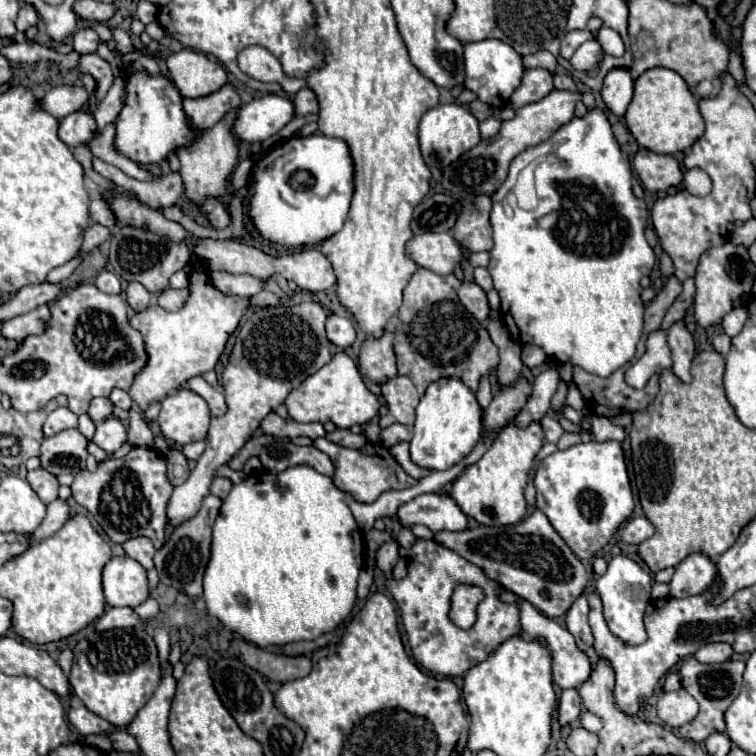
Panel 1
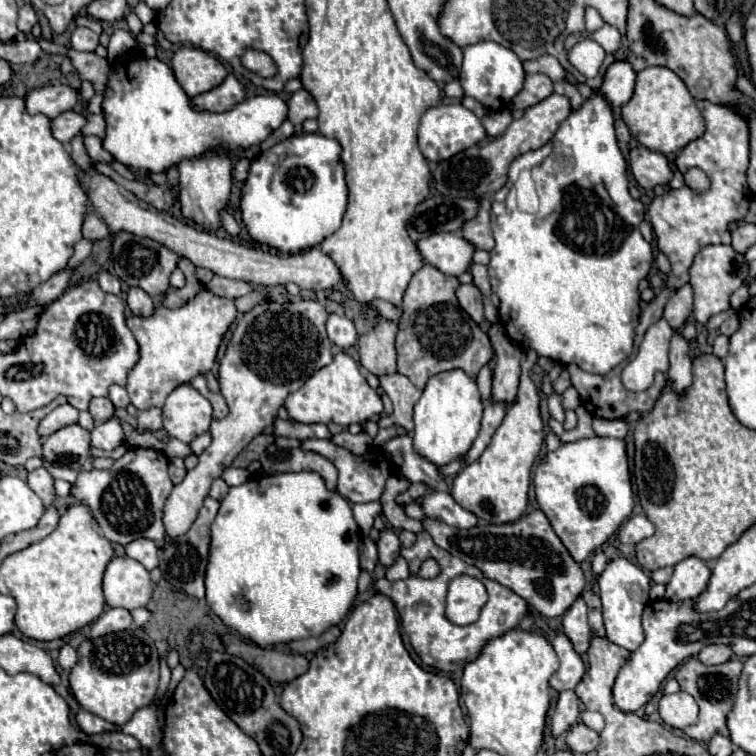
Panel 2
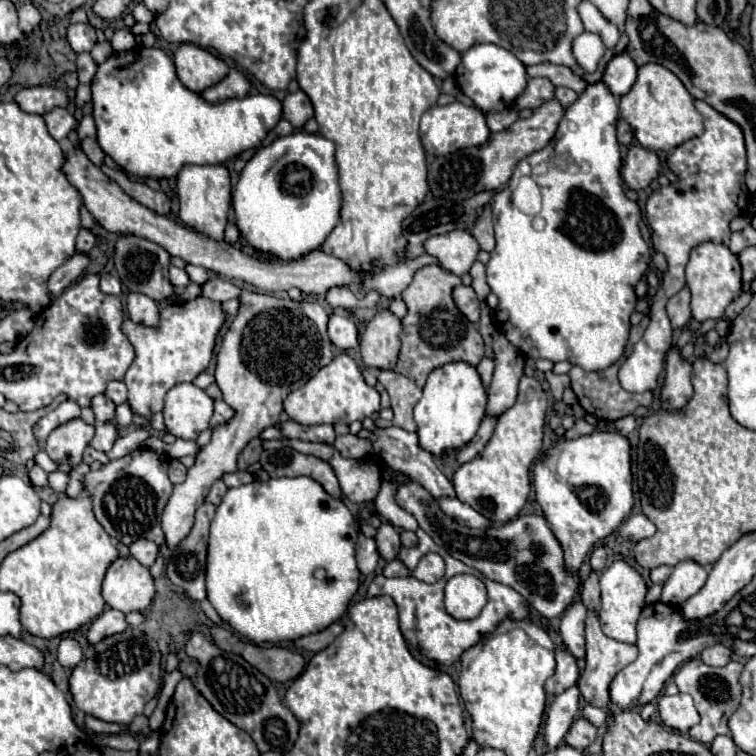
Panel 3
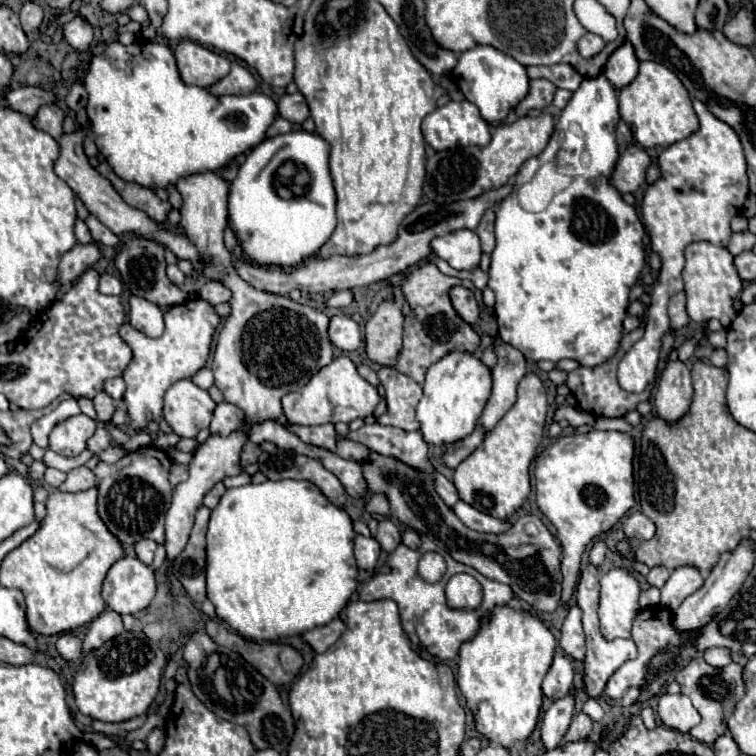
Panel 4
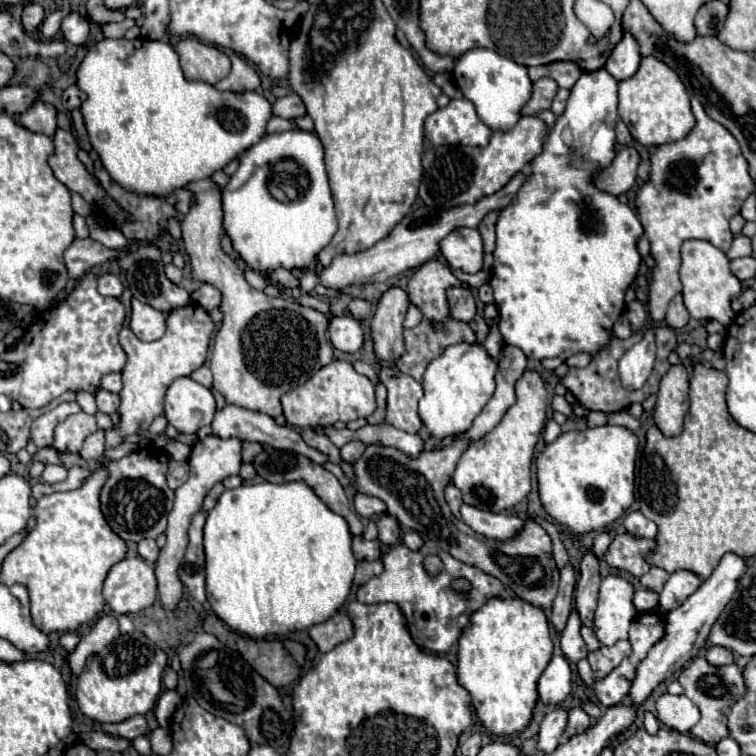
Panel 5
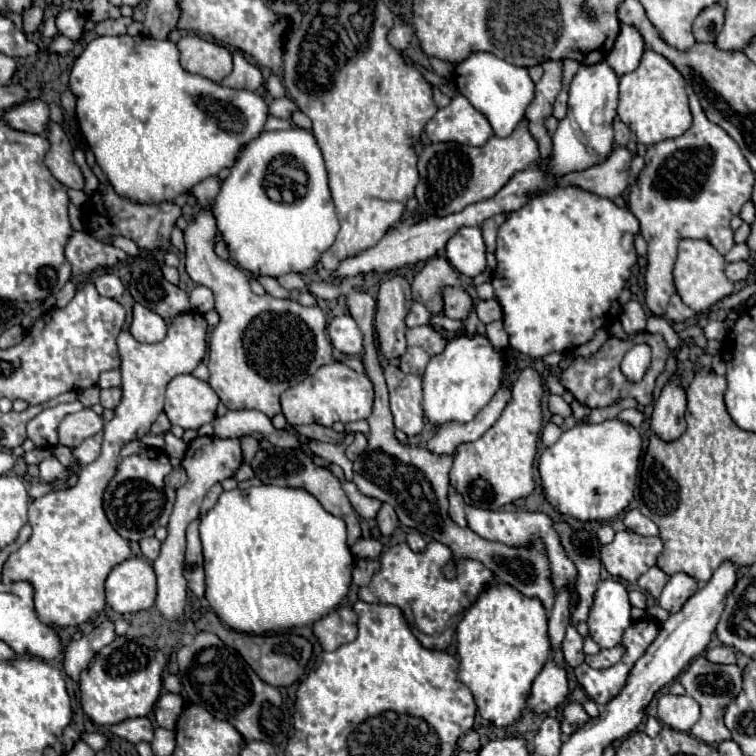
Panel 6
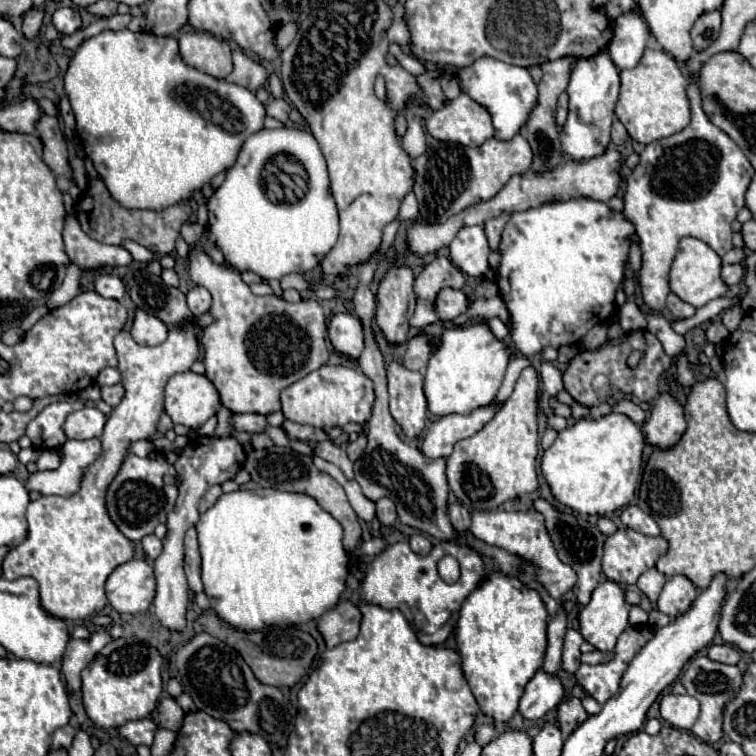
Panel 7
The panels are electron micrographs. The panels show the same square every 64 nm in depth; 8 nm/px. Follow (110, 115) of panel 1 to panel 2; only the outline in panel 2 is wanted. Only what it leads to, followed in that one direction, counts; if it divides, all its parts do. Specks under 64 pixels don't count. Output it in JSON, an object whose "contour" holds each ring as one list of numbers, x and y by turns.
{"contour":[[88,114,86,116,86,126,82,128,82,136,90,136,90,134,102,138,102,134,104,134,104,118,102,118,102,114]]}

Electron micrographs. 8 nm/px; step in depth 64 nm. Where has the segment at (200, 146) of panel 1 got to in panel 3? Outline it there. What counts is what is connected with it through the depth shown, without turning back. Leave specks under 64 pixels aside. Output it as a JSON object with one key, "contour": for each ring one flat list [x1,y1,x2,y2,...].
{"contour":[[184,166,182,172,176,178,178,198,180,198,180,222,204,236,212,236,212,240,224,238,224,228,228,222,228,210,230,210,230,174,224,166]]}

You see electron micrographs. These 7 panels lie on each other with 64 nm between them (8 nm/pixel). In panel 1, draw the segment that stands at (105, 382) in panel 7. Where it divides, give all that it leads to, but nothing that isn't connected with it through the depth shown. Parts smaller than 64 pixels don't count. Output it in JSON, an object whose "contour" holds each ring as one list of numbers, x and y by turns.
{"contour":[[114,388,114,390,112,390,110,400,112,400,114,406,120,406,120,408,124,408,124,410,130,410,130,406,132,406,132,400,130,400,128,392,124,392,124,390,120,390,120,388]]}

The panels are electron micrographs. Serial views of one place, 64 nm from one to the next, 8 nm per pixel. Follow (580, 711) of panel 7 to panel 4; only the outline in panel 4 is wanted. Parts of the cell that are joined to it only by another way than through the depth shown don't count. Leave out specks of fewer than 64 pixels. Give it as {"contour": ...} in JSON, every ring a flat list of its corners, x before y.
{"contour":[[578,712,574,714,572,722,570,722,570,728,566,732,566,740,574,742,574,740,584,740,592,734,592,720,584,714,584,712]]}

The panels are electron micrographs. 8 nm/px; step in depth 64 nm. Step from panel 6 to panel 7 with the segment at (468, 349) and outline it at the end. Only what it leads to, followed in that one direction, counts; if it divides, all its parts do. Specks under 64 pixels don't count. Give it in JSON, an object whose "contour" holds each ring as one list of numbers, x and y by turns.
{"contour":[[486,322,480,324,470,324,470,326,450,326,442,332,440,336,440,344,436,348,436,352,430,356,428,360,428,370,424,376,424,394,428,400,428,410,434,416,446,416,446,414,468,414,480,406,486,406,494,400,502,380,504,380,504,372,508,368,510,362,510,348,504,340,498,340,490,326]]}

